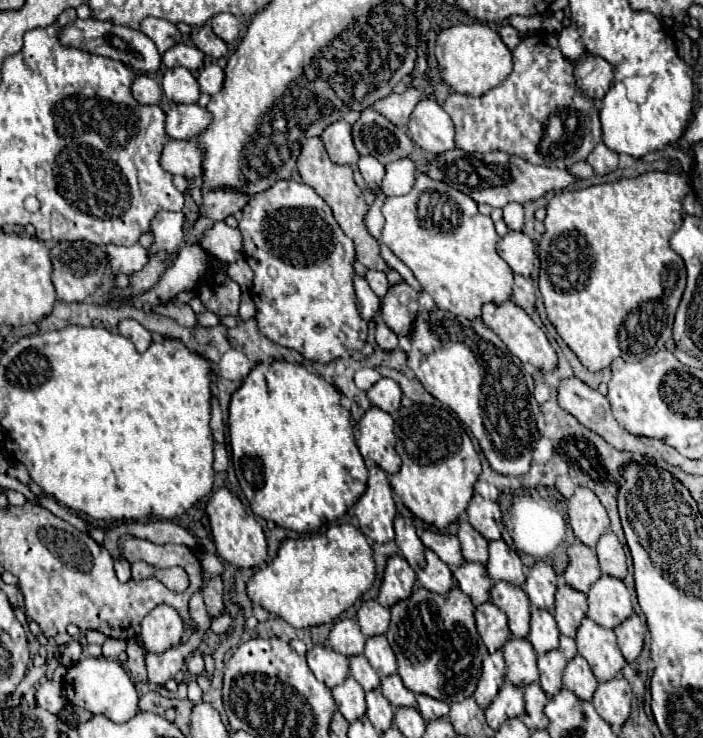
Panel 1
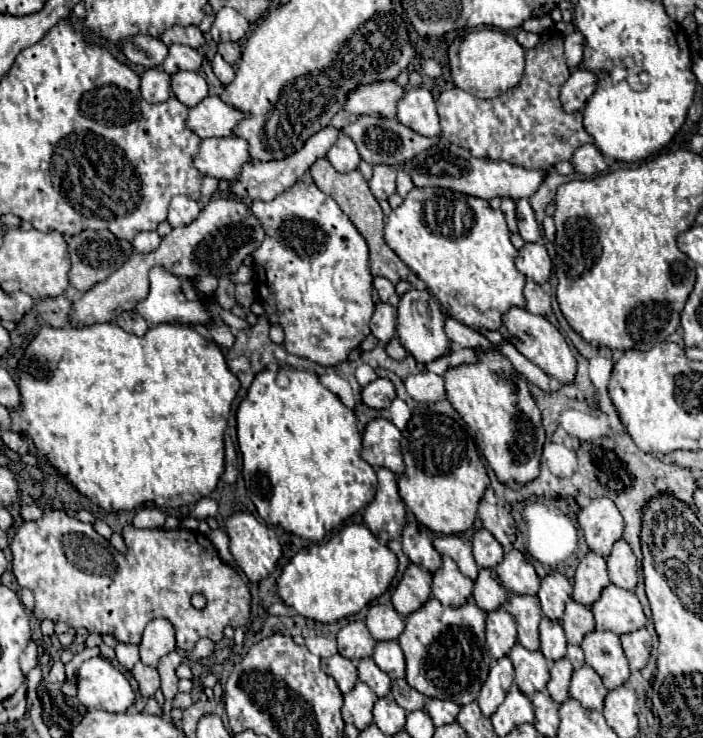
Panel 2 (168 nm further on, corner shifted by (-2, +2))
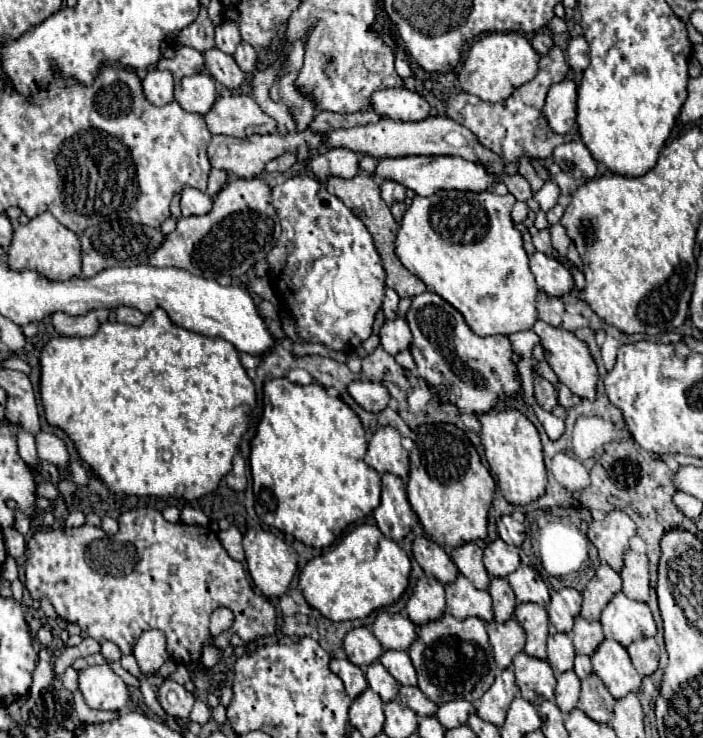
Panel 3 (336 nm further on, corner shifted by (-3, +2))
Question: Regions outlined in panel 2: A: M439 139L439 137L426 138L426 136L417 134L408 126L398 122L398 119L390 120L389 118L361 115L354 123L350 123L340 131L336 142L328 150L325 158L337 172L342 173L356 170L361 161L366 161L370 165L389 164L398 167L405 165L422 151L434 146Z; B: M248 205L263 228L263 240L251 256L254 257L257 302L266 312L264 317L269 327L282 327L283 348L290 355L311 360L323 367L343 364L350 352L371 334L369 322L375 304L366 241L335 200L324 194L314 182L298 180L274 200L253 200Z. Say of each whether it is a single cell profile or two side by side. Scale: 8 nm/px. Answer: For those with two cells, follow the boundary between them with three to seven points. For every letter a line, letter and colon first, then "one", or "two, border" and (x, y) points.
A: two, border (341, 131), (351, 139), (361, 160)
B: one

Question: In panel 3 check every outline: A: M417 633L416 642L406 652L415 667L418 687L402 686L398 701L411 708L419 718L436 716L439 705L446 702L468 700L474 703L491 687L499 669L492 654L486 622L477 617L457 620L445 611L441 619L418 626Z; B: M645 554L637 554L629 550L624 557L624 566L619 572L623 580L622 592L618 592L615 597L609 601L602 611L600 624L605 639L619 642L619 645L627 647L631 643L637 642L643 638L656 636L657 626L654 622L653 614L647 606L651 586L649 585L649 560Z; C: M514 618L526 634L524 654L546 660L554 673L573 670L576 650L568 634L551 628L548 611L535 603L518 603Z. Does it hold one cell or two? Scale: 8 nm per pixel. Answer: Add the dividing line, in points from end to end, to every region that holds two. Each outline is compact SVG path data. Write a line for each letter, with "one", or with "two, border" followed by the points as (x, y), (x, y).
A: two, border (418, 686), (418, 689), (425, 696), (438, 705)
B: two, border (621, 592), (632, 599), (646, 603)
C: two, border (551, 628), (546, 641), (547, 660)

